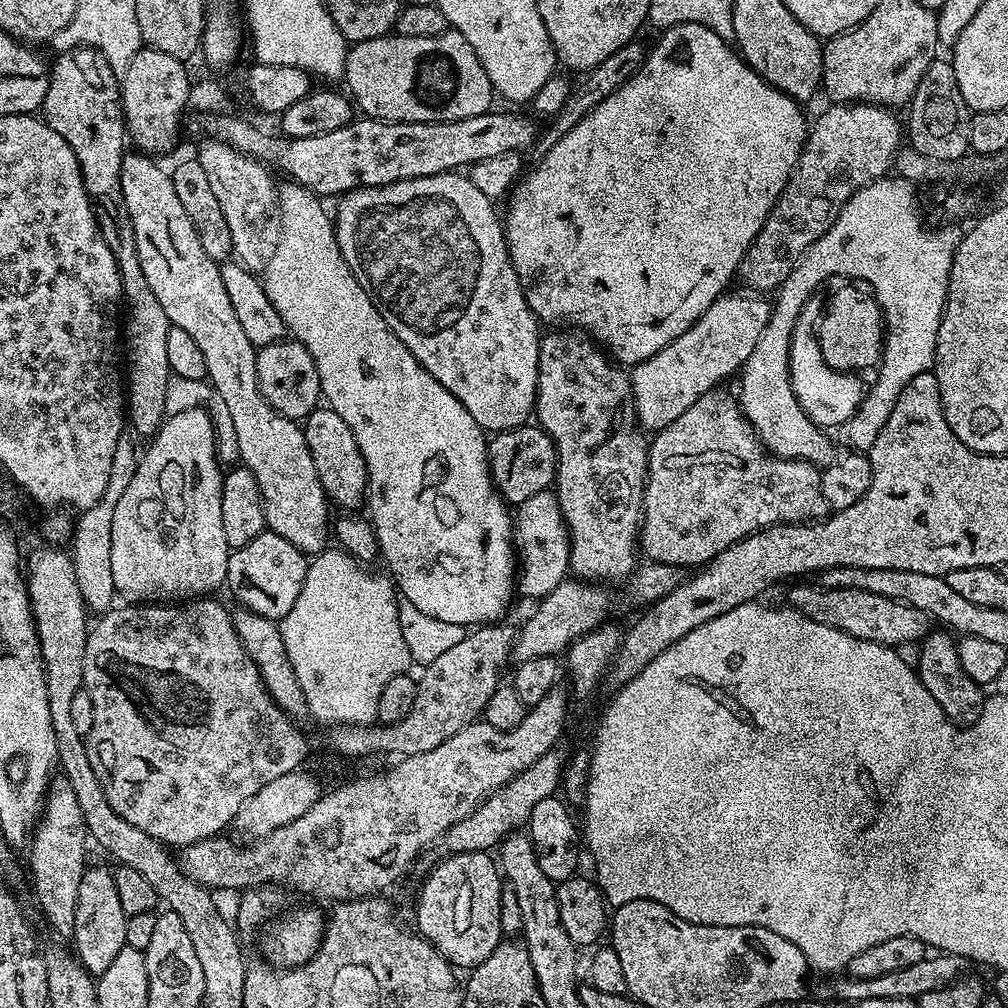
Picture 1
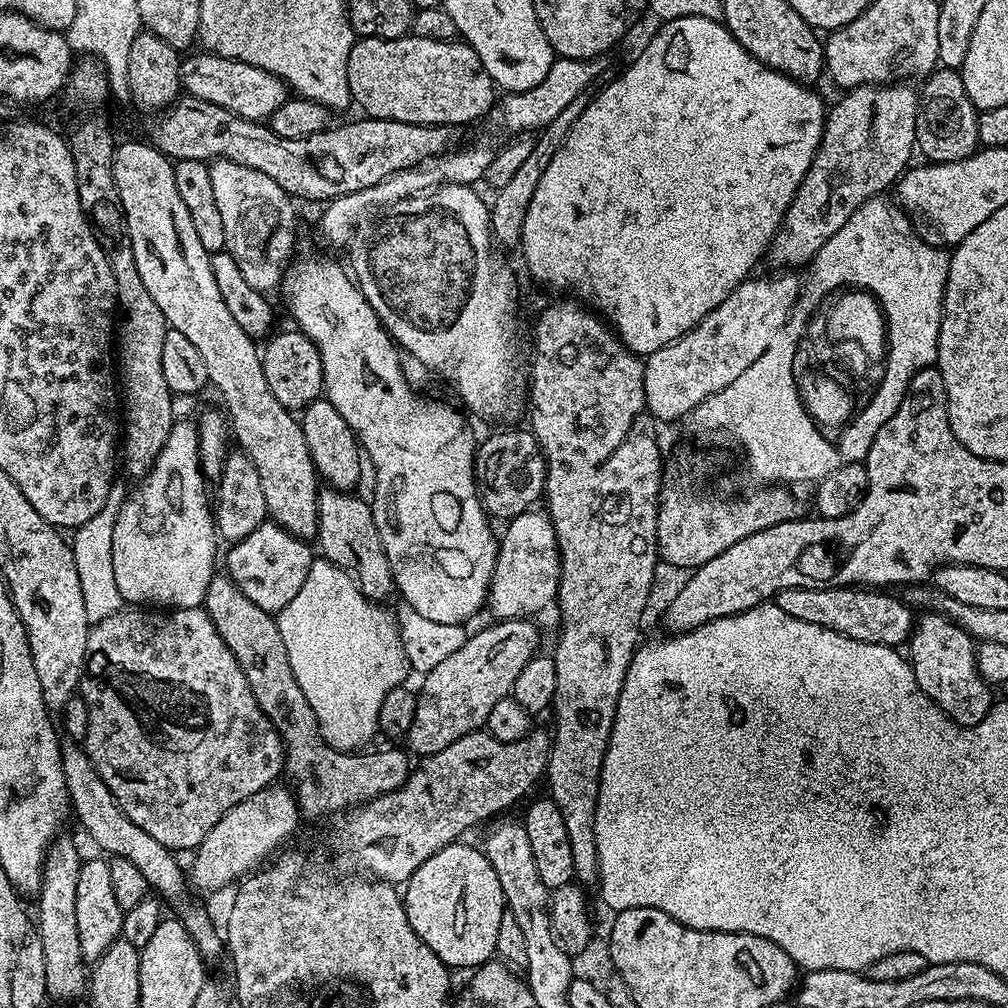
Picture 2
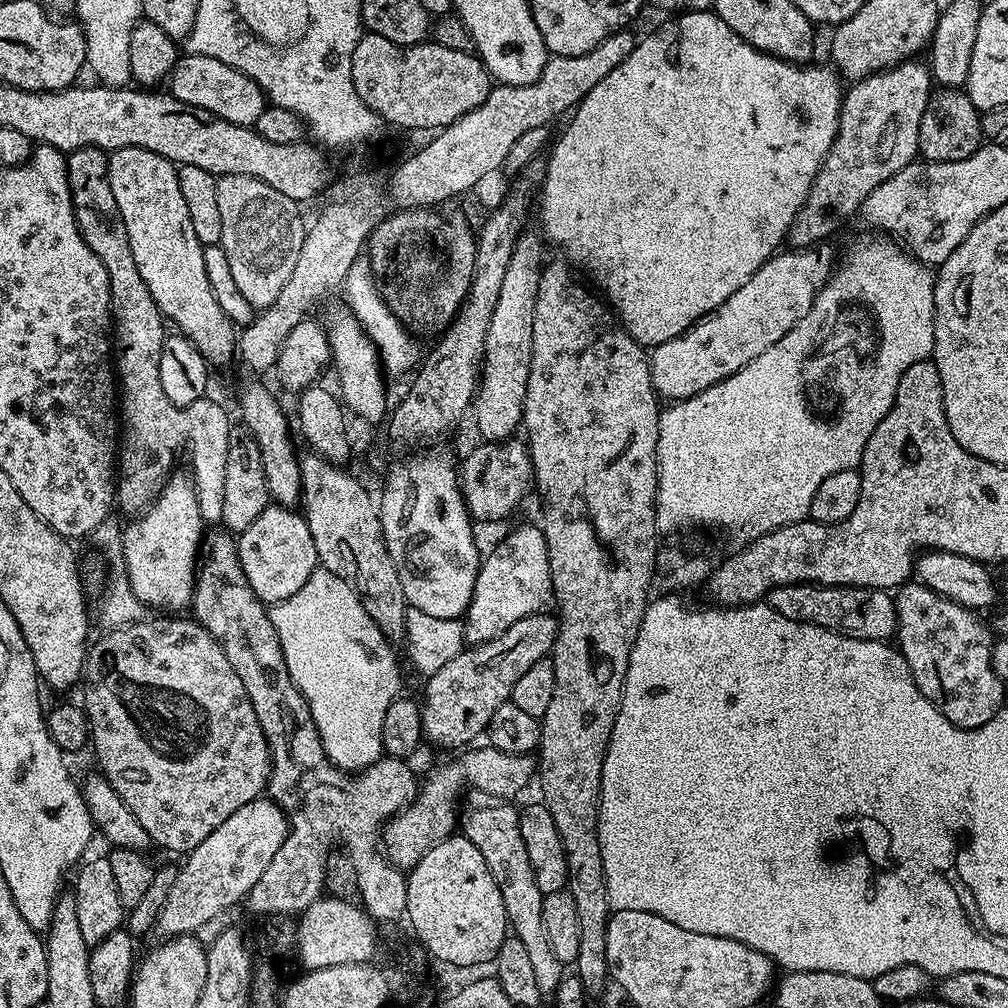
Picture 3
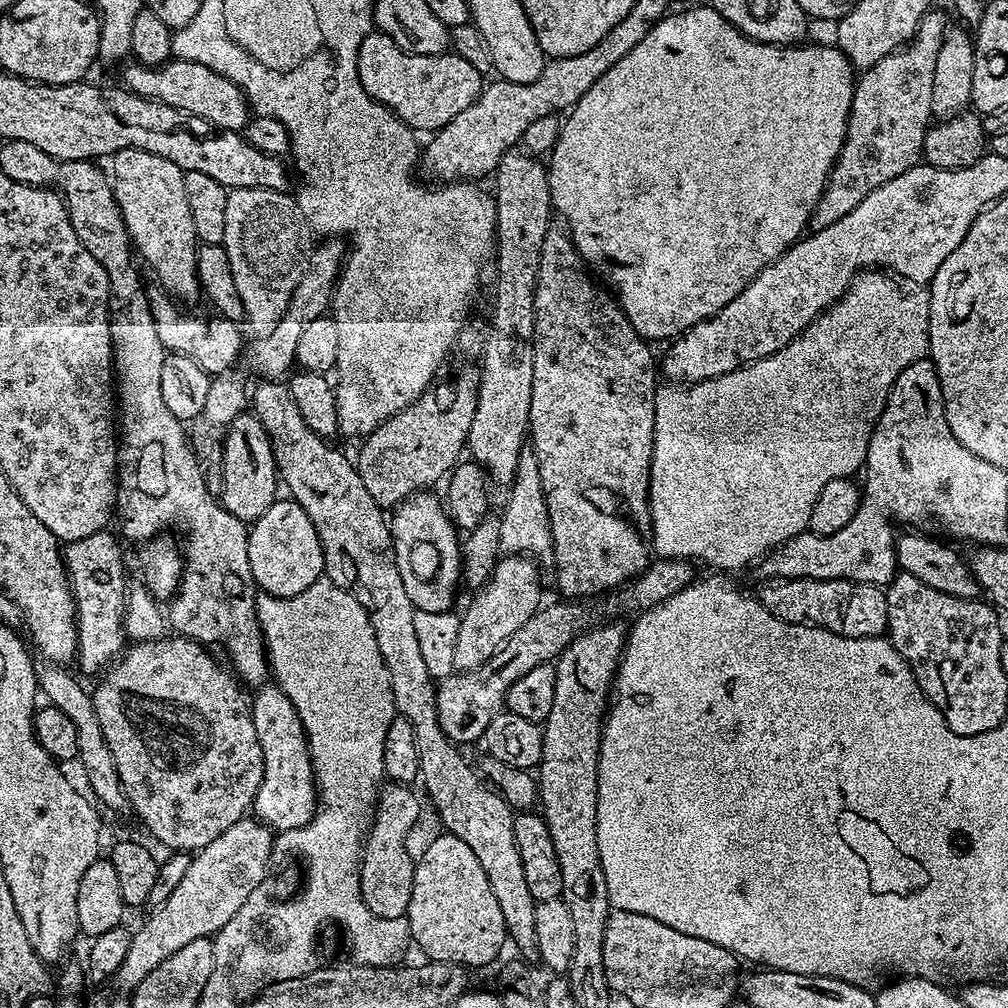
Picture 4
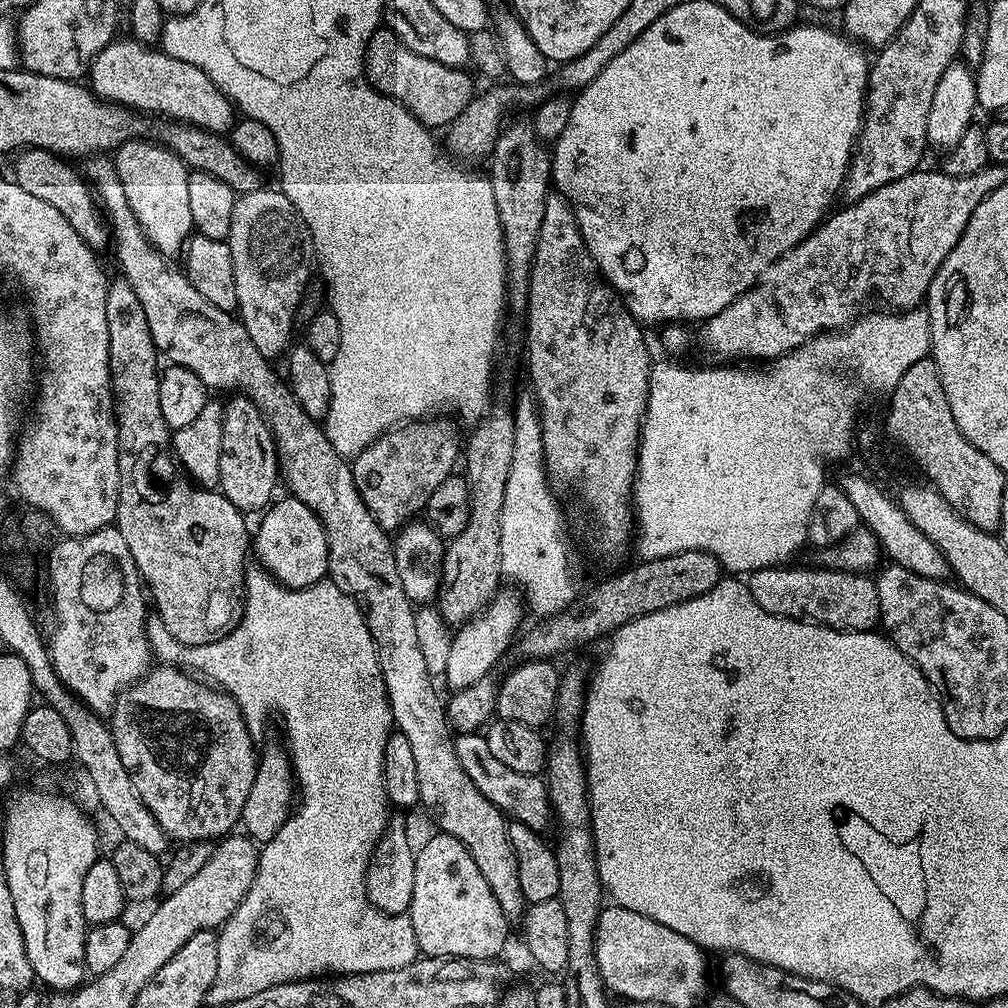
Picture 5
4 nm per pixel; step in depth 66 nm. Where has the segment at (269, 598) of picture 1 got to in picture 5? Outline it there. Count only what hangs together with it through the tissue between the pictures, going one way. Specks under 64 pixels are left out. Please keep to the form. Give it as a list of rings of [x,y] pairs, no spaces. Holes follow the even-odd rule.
[[[291,494],[285,496],[285,500],[277,499],[259,517],[260,525],[254,528],[254,552],[260,555],[259,563],[285,588],[305,588],[328,576],[328,539],[322,522],[312,513],[310,506]]]

